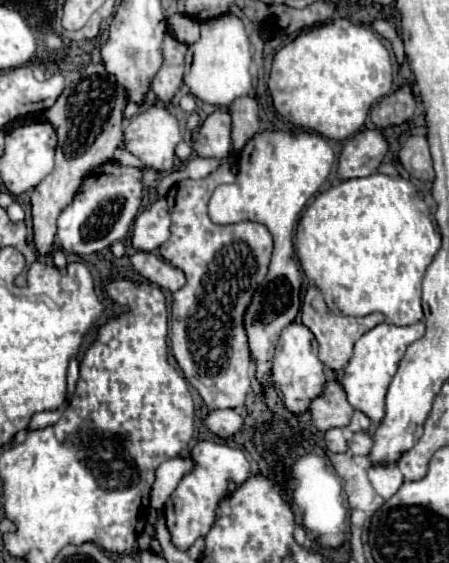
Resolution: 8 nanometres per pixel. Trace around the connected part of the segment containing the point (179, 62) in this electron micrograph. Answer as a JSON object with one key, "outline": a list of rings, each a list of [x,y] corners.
{"outline":[[[166,36],[164,40],[164,66],[156,74],[152,82],[152,92],[156,98],[164,104],[170,104],[172,98],[176,96],[178,88],[182,86],[182,74],[184,74],[184,56],[188,46],[174,40],[172,36]]]}

